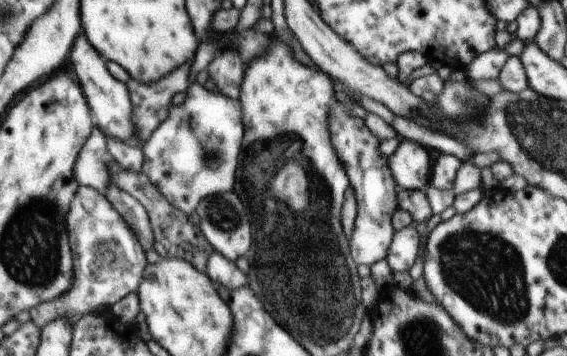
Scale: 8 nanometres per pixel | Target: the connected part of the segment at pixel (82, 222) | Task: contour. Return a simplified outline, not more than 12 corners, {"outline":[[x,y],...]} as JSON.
{"outline":[[105,195],[67,214],[73,284],[30,310],[40,331],[136,292],[149,264]]}

